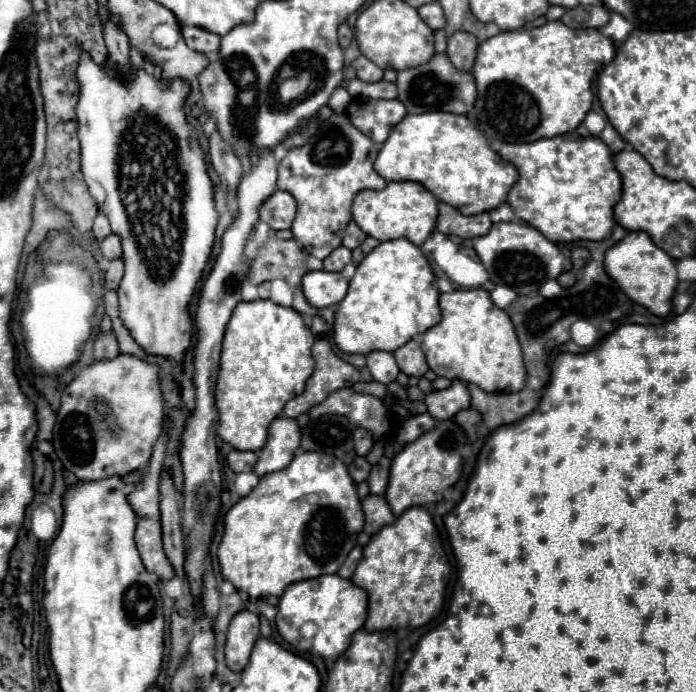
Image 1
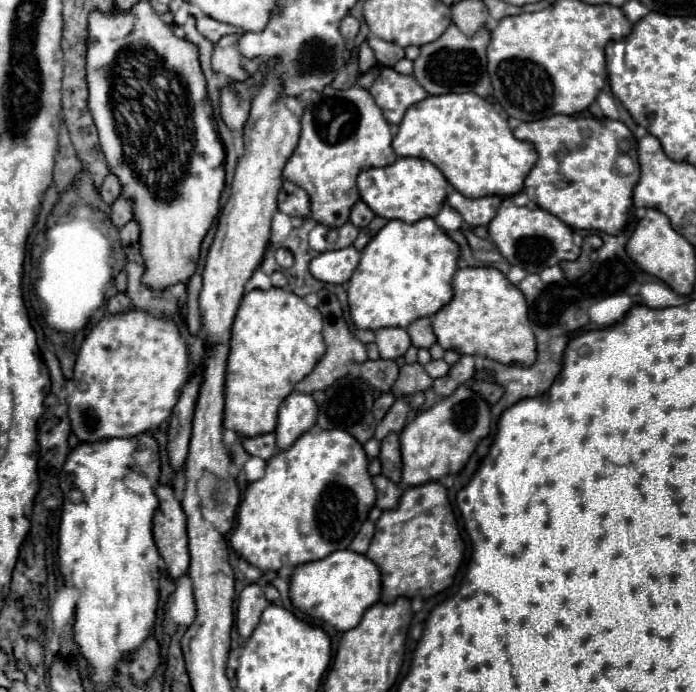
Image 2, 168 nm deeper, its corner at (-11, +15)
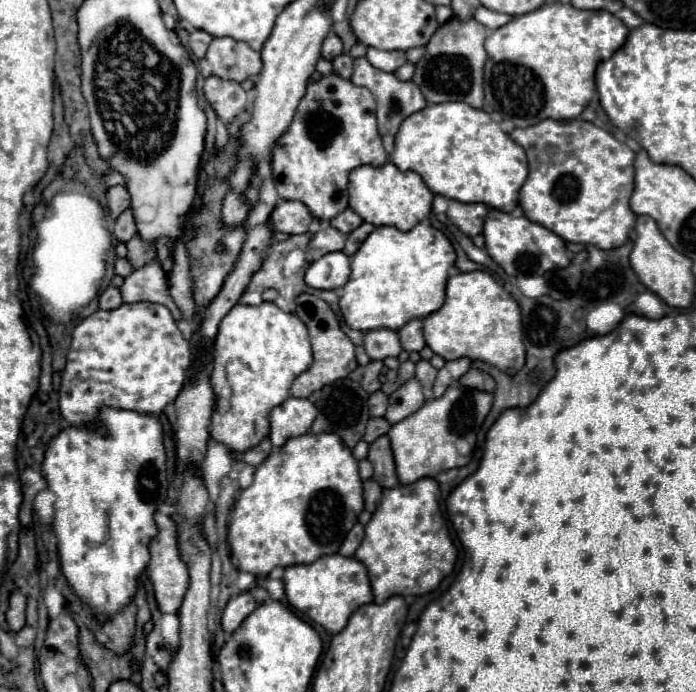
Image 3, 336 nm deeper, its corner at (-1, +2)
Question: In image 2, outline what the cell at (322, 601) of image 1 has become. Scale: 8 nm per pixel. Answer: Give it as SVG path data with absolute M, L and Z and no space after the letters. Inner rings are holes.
M351 549L335 551L319 561L297 565L291 575L291 601L297 609L317 621L333 625L337 631L347 631L359 625L365 609L381 599L379 567L361 553Z

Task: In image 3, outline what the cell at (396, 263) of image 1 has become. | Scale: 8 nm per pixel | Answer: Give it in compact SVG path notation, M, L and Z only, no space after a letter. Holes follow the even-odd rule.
M425 222L409 232L393 226L377 228L351 258L351 276L339 298L345 324L361 332L381 328L399 330L413 318L437 312L445 302L445 284L453 264L455 250L451 242Z

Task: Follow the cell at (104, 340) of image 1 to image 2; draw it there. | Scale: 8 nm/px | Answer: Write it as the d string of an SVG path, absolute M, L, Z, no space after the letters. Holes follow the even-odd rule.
M117 293L107 301L107 311L109 313L123 313L131 307L131 299L127 297L127 293Z

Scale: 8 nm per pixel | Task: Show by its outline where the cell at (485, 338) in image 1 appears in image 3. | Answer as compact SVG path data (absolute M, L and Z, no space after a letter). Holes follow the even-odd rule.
M483 270L461 272L449 278L445 304L423 320L423 334L427 346L445 360L469 358L509 370L515 358L515 372L525 366L521 310L511 294Z

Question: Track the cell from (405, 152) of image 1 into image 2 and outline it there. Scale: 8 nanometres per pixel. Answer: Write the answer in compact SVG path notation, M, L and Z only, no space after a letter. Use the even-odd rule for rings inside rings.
M477 93L429 95L407 109L393 137L397 157L421 157L431 161L447 181L465 197L511 197L523 189L523 181L537 161L535 147L519 141L507 119Z

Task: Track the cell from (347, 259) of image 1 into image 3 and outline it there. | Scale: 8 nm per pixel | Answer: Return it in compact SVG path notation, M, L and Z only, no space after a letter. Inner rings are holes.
M327 226L327 228L319 230L319 232L311 238L307 250L311 250L313 260L319 260L319 258L323 258L323 256L329 254L329 252L339 252L339 250L343 250L345 240L347 240L345 234L341 234L339 230Z

